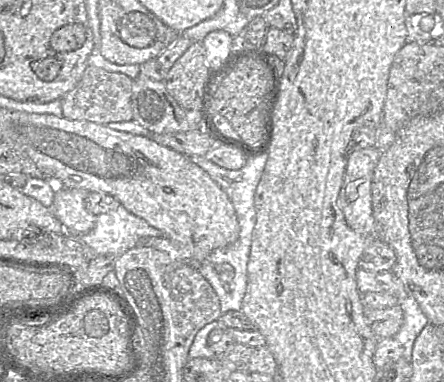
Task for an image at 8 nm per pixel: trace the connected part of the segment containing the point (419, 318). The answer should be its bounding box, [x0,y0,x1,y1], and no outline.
[394,296,428,363]

